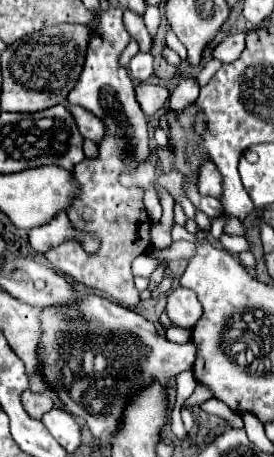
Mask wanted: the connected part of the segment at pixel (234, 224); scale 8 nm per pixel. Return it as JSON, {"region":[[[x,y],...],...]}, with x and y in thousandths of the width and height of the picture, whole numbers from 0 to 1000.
{"region":[[[832,470],[814,508],[825,512],[891,516],[894,505],[883,486],[858,473]]]}

